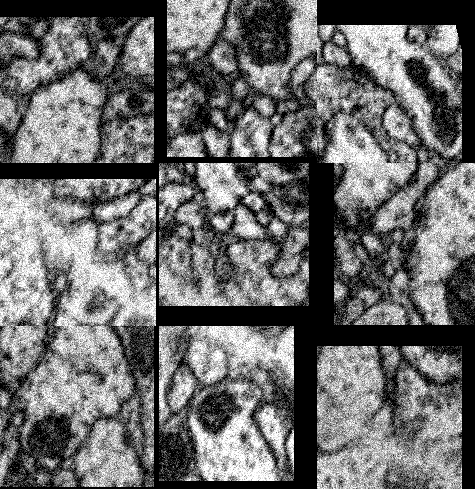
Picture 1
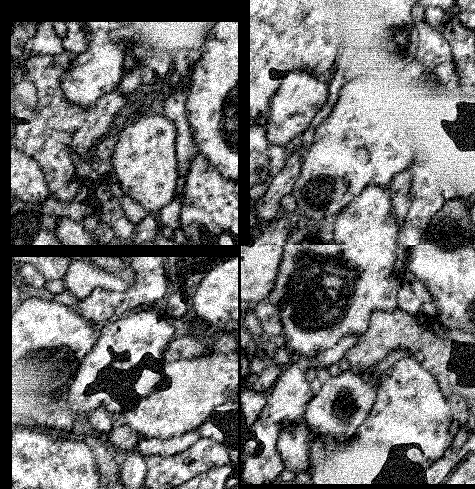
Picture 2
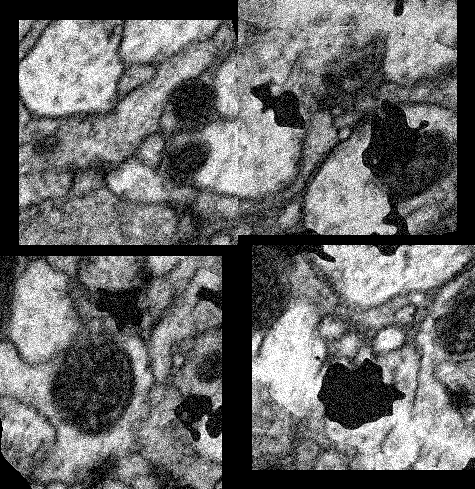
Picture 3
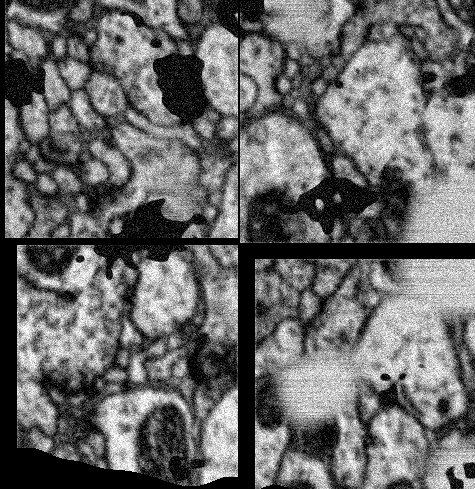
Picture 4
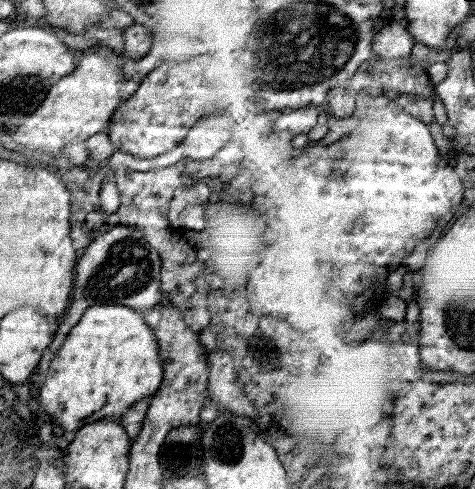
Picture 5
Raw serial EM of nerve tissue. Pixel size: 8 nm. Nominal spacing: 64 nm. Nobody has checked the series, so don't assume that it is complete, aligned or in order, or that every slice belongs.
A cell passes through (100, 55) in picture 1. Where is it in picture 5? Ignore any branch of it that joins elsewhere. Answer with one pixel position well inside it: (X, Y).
(137, 41)

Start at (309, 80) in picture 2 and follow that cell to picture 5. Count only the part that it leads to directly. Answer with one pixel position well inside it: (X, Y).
(21, 336)

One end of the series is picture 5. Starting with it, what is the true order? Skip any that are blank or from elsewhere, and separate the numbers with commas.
5, 4, 3, 2, 1

